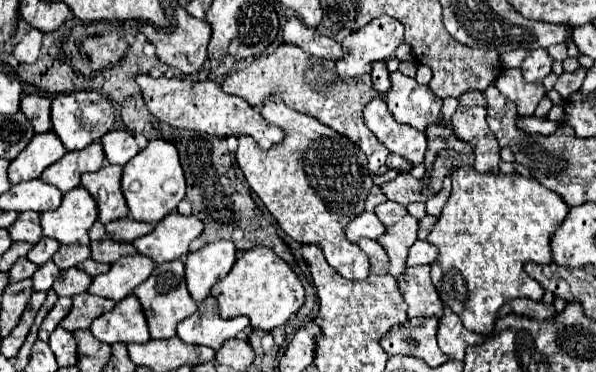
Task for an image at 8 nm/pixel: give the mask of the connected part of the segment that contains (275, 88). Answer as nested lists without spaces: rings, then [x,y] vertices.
[[[282,43],[274,53],[258,55],[258,57],[246,61],[246,65],[228,73],[222,79],[220,87],[228,95],[246,99],[252,107],[260,107],[264,97],[278,95],[288,107],[316,117],[324,125],[332,127],[334,131],[338,131],[340,135],[346,135],[352,143],[356,143],[368,157],[370,173],[376,173],[378,167],[382,167],[386,161],[388,149],[384,149],[384,145],[380,145],[376,135],[364,125],[364,119],[362,119],[364,105],[372,97],[382,97],[380,93],[376,93],[372,89],[370,75],[344,79],[334,71],[334,61],[316,59],[316,57],[304,53],[302,49],[296,49],[296,45]]]

